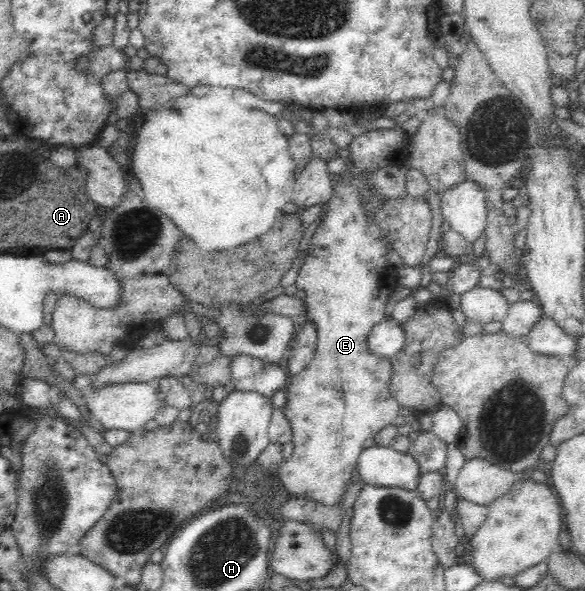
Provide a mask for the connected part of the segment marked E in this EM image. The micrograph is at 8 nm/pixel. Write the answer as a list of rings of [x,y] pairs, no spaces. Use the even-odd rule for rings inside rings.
[[[401,124],[391,128],[367,130],[351,139],[343,152],[348,163],[347,171],[339,173],[337,181],[332,181],[332,199],[321,204],[321,222],[313,233],[309,250],[295,281],[297,288],[305,292],[307,323],[315,325],[318,339],[313,361],[301,373],[289,378],[285,387],[286,402],[281,409],[291,426],[293,451],[290,457],[282,461],[277,471],[289,493],[309,498],[327,507],[336,506],[345,498],[352,471],[364,449],[365,439],[377,435],[399,416],[400,405],[387,389],[393,369],[390,358],[373,356],[367,350],[369,333],[377,323],[389,317],[386,305],[389,294],[397,285],[397,267],[387,260],[391,241],[388,241],[385,230],[375,220],[375,213],[387,199],[367,184],[366,175],[391,164],[402,164],[409,142],[409,136],[401,128]]]

